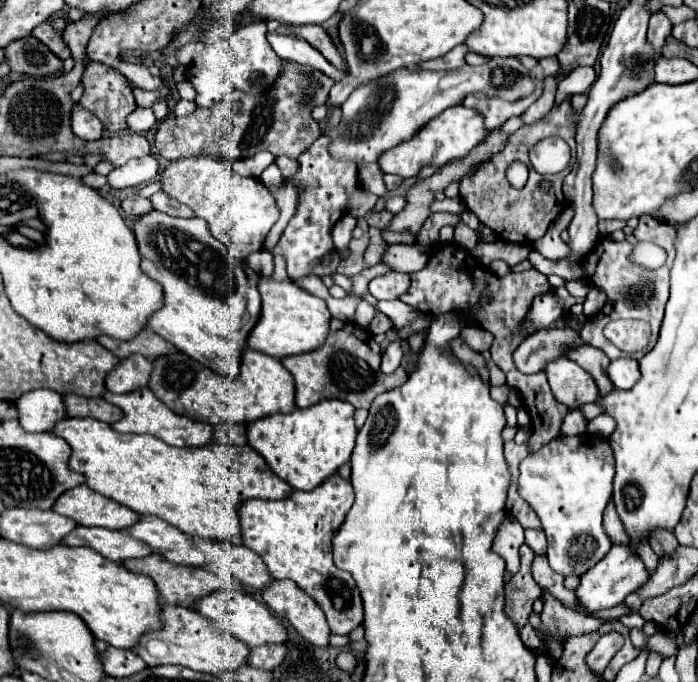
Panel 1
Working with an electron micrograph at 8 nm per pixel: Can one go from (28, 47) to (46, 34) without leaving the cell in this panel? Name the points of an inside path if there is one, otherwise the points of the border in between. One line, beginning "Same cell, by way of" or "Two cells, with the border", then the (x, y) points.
Two cells, with the border (32, 34), (38, 41), (46, 45), (50, 51), (53, 51), (56, 57), (63, 60)

